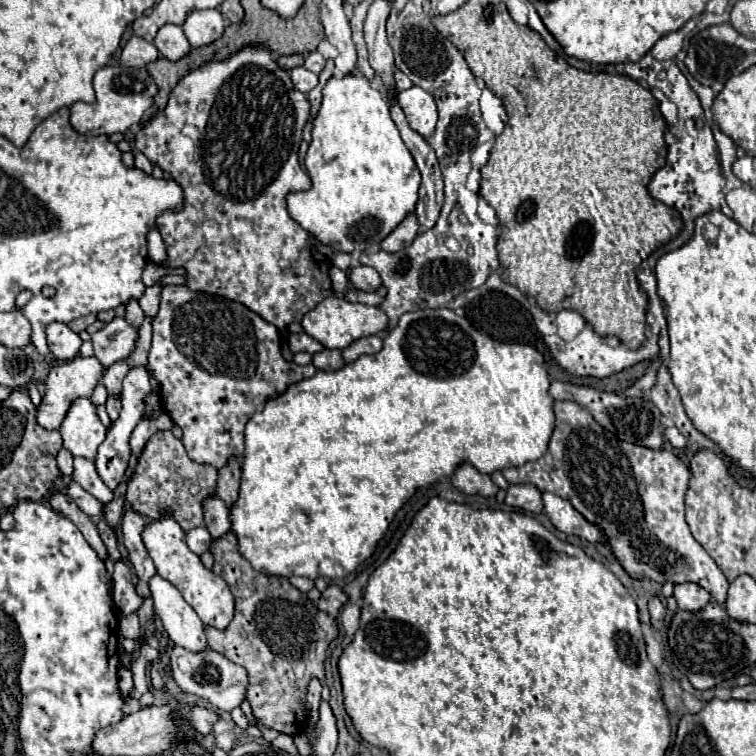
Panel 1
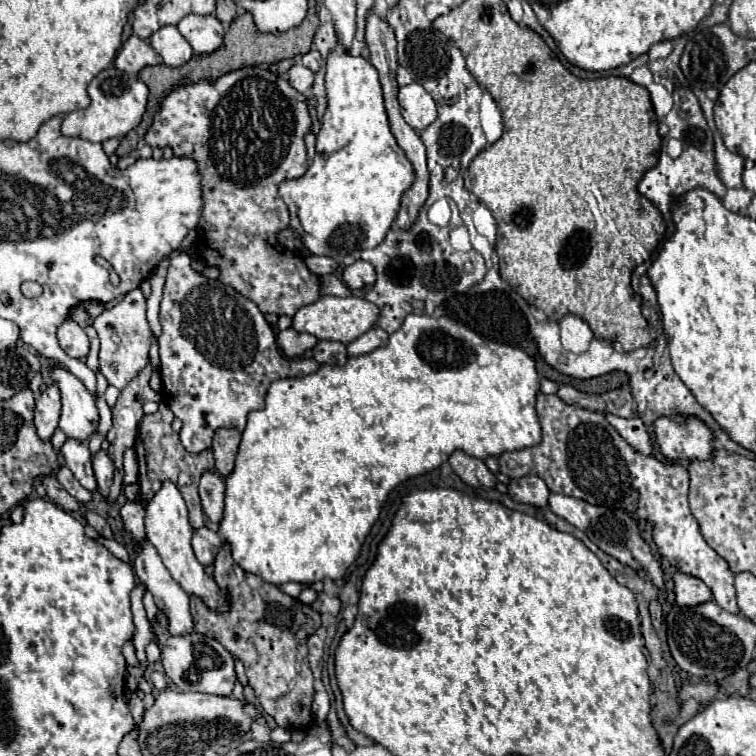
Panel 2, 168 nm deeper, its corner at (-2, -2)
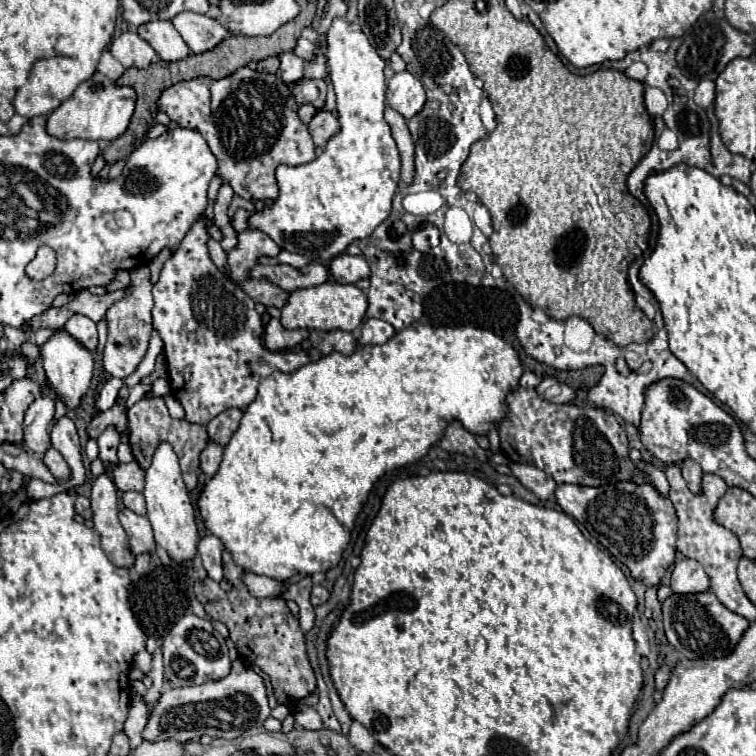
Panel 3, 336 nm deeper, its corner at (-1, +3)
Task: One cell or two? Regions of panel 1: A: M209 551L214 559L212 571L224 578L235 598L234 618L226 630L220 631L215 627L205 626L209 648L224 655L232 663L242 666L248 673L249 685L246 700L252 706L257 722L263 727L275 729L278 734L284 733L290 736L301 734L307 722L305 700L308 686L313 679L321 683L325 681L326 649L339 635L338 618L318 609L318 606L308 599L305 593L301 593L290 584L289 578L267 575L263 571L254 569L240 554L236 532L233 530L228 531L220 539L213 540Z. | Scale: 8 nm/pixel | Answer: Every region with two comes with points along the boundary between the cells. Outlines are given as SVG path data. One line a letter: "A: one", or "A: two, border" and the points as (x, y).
A: one

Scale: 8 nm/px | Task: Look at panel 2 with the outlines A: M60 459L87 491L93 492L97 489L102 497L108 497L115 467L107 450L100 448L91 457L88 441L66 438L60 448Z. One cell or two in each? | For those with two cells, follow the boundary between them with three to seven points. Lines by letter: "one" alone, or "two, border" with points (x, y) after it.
A: two, border (93, 457), (91, 465), (97, 488)

